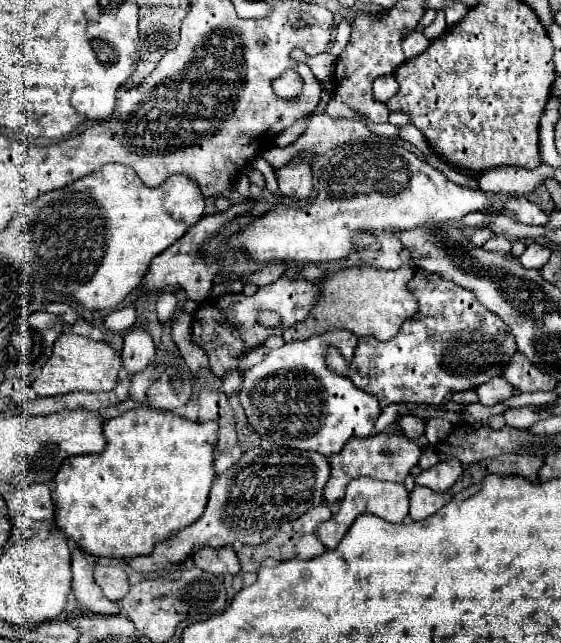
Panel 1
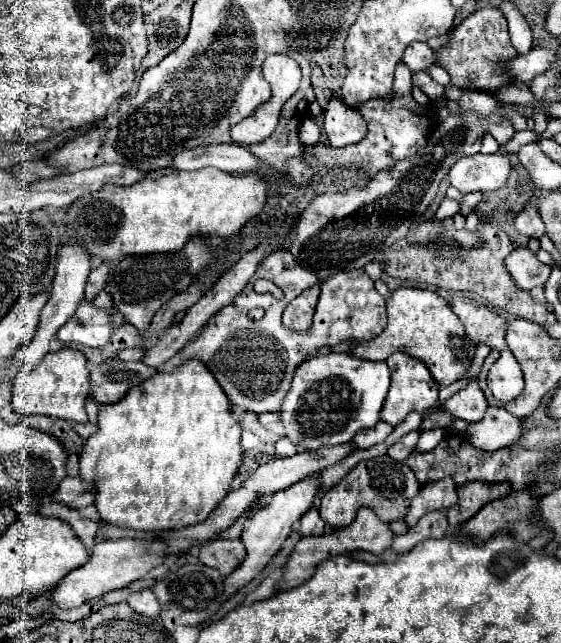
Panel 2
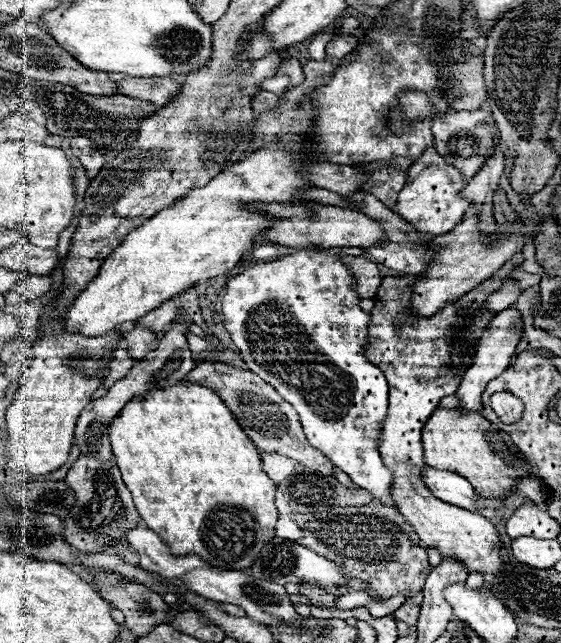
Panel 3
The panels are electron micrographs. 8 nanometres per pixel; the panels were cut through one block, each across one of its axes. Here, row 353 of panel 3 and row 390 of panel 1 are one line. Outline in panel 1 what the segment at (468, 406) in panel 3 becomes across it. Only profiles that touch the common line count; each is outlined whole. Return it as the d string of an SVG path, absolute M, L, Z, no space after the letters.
M500 376L500 378L492 378L492 382L480 384L476 388L476 392L478 392L480 404L494 406L494 404L500 404L500 402L508 400L514 394L514 388L508 380L504 380L504 376Z

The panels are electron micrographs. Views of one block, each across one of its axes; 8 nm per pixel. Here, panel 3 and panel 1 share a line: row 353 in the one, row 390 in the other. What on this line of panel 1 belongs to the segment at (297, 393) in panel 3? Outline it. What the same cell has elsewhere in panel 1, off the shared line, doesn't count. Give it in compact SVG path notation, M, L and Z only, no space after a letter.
M332 328L324 334L316 334L312 338L296 340L292 344L284 344L282 348L270 350L262 358L262 362L258 362L256 366L252 366L250 370L244 372L244 376L242 376L244 382L242 382L242 390L240 390L240 404L248 416L248 422L262 438L276 442L278 446L314 450L324 456L330 456L330 454L336 454L354 436L360 436L360 438L372 436L374 422L380 414L380 406L376 402L376 396L356 388L350 378L342 378L326 366L324 352L326 352L328 344L336 346L340 350L340 354L350 362L354 358L354 350L356 350L358 340L350 330Z

